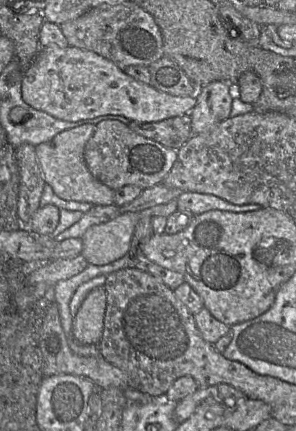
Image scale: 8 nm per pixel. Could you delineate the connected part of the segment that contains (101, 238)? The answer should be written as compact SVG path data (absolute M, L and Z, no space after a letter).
M177 199L166 204L154 206L142 211L120 214L110 221L89 227L82 236L82 252L88 264L107 265L129 254L131 241L138 221L142 217L164 216L168 217L178 210Z

